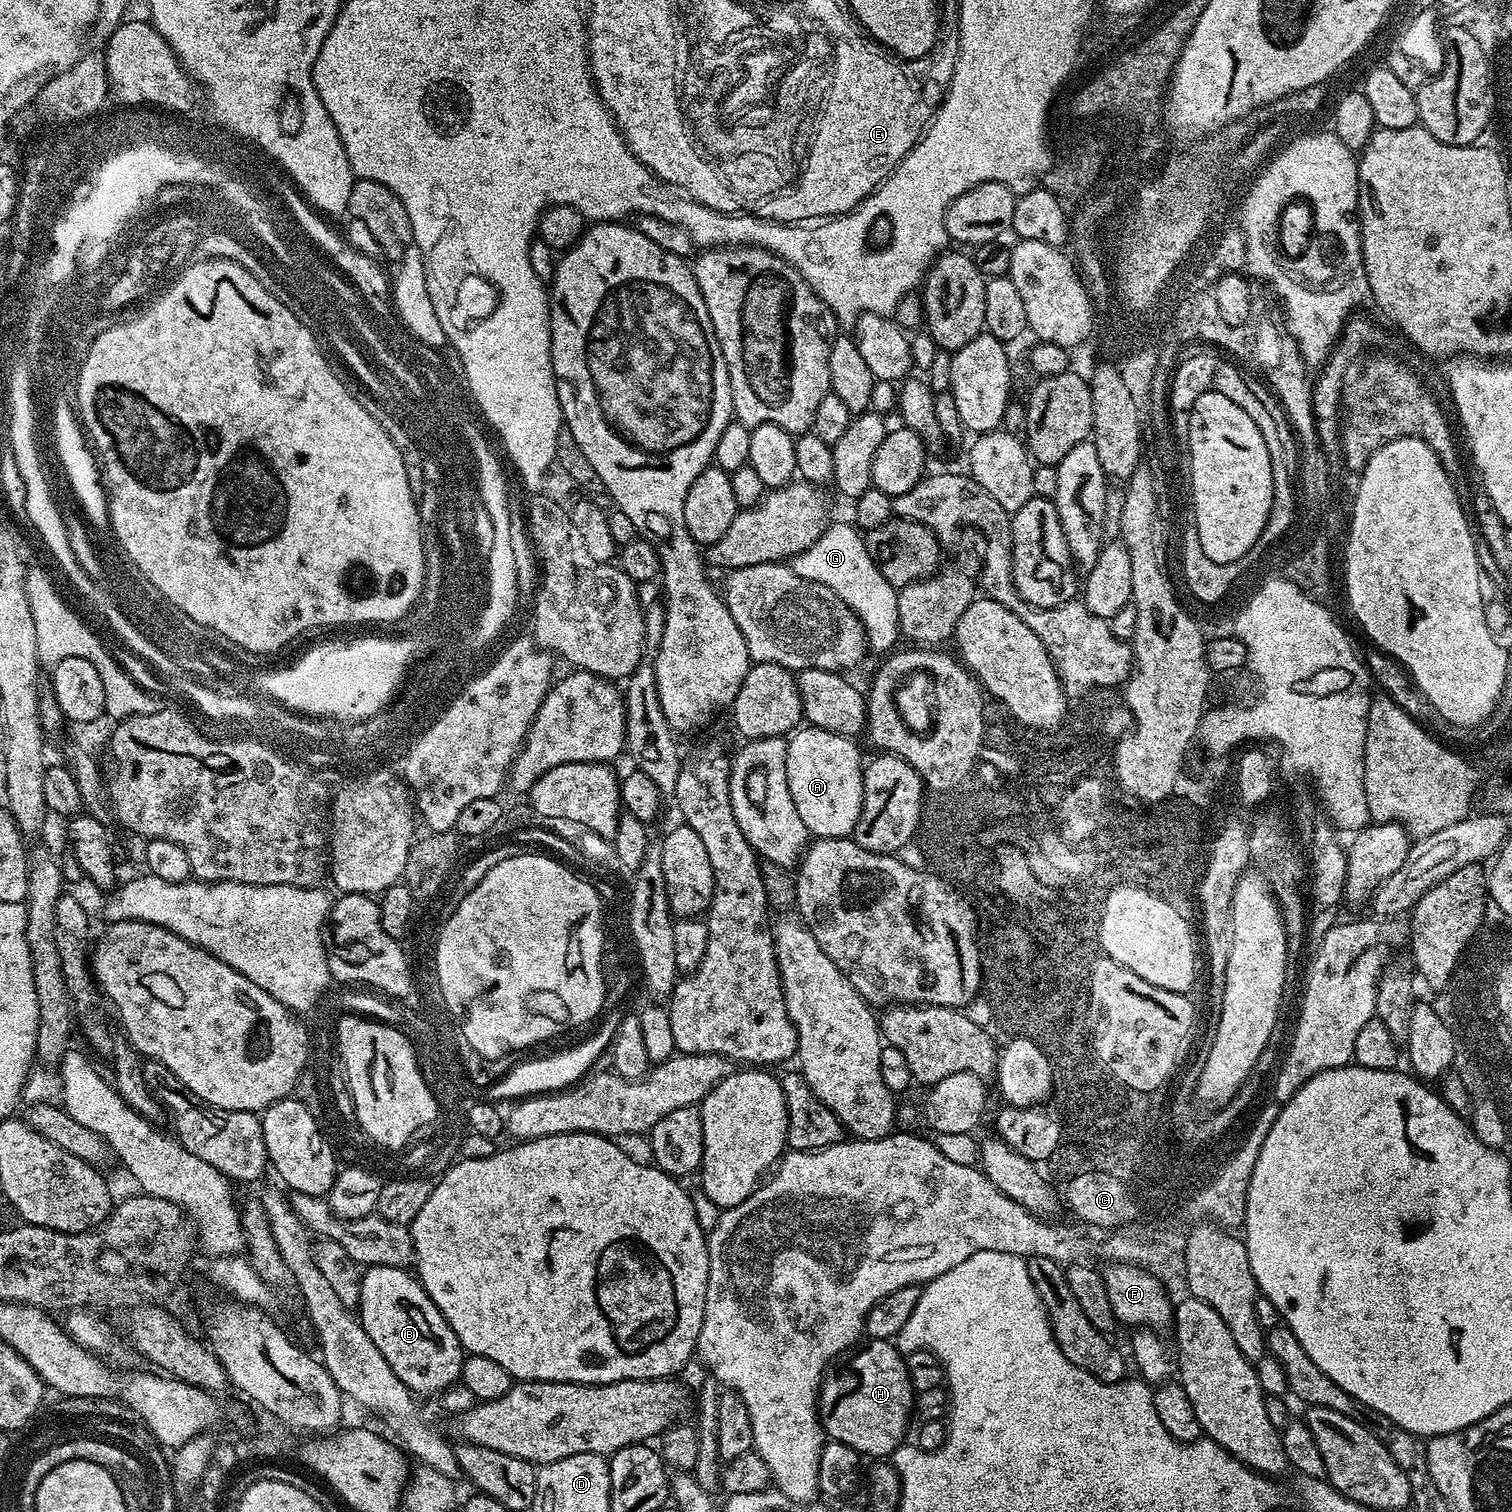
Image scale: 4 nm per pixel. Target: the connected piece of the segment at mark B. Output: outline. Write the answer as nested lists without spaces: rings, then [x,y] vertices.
[[[390,1266],[367,1269],[361,1278],[358,1319],[366,1334],[370,1334],[370,1342],[386,1358],[390,1370],[417,1397],[435,1397],[459,1381],[466,1353],[438,1306],[434,1306],[411,1271]]]

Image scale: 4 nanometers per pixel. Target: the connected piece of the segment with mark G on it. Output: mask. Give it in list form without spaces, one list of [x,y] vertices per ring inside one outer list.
[[[829,523],[823,534],[806,551],[799,552],[790,561],[790,567],[794,574],[798,574],[807,580],[813,580],[819,584],[825,584],[852,613],[862,622],[866,644],[869,649],[888,654],[897,647],[896,640],[901,639],[898,626],[898,598],[897,588],[888,584],[886,578],[876,568],[876,565],[868,562],[864,568],[864,585],[860,588],[860,556],[862,560],[862,536],[851,523]]]

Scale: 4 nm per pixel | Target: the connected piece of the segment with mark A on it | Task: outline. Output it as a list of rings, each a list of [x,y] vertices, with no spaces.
[[[811,726],[793,731],[788,740],[786,782],[790,798],[794,798],[794,806],[813,837],[848,838],[855,833],[862,810],[864,769],[860,752],[852,744],[849,737]]]

